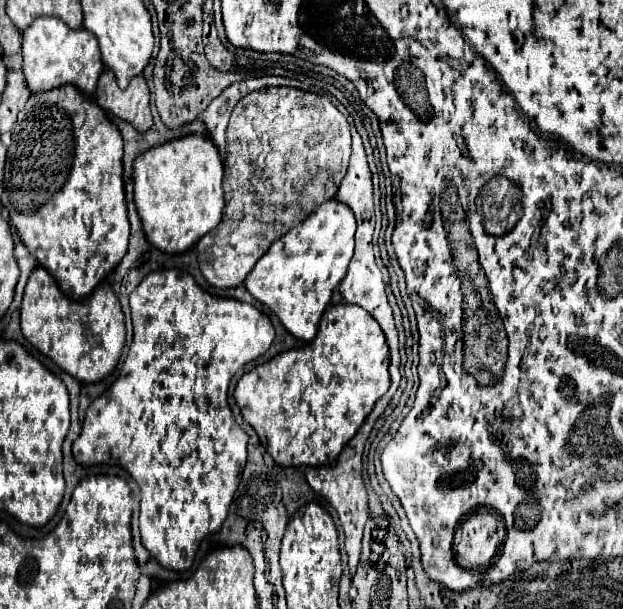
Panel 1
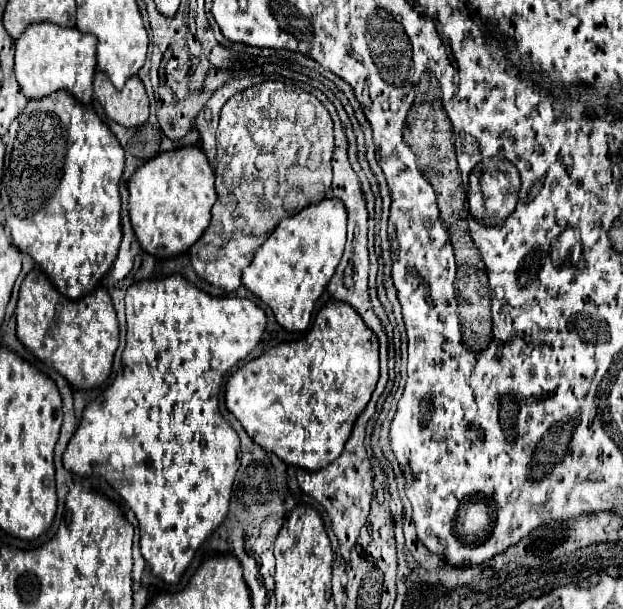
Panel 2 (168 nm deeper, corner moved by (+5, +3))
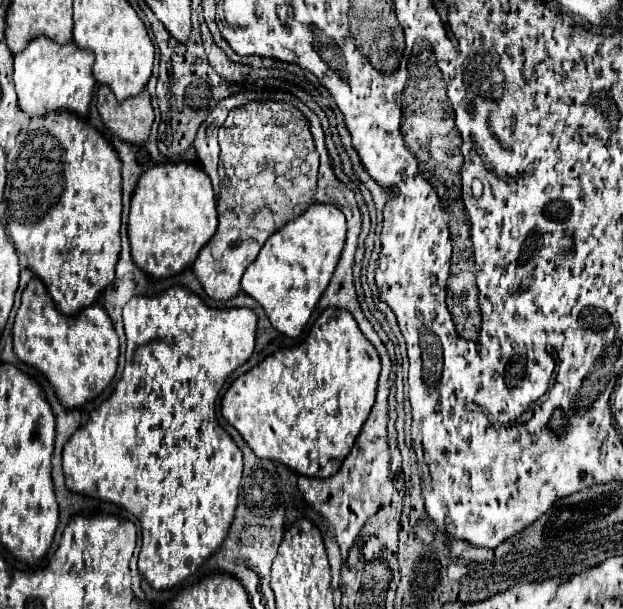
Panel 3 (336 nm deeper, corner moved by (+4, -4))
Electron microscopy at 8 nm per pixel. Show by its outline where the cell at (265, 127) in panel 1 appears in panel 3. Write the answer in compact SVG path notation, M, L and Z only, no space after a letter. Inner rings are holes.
M256 100L230 110L218 140L222 188L218 230L202 248L192 270L210 298L230 300L240 292L240 278L264 242L314 202L318 152L304 114L290 104L272 100Z

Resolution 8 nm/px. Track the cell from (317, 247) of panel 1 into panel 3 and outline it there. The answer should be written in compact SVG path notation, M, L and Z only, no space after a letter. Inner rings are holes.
M314 202L308 210L298 214L292 222L268 238L256 260L244 272L242 290L264 308L270 324L278 332L296 338L310 320L314 306L318 304L334 274L340 252L344 248L344 240L344 214L334 204Z

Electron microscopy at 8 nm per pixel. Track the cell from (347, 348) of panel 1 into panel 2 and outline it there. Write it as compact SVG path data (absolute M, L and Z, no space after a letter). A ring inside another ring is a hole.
M331 301L327 303L315 317L311 329L307 331L307 335L299 341L291 341L291 343L283 343L283 345L277 345L273 347L271 351L263 353L261 357L245 363L235 375L231 375L231 379L227 381L225 385L225 405L227 409L241 421L241 425L245 427L245 431L249 433L249 437L259 445L263 447L265 451L271 451L275 453L279 459L283 459L287 465L297 465L297 467L303 467L303 469L311 469L311 471L317 471L317 469L323 469L325 465L333 463L341 451L343 451L343 445L345 441L349 439L351 435L351 429L353 429L353 423L355 419L359 417L359 413L365 409L365 405L369 403L371 399L371 393L375 391L377 387L377 381L379 381L379 341L375 339L375 333L371 333L371 329L363 323L361 315L351 307L347 305L345 301Z

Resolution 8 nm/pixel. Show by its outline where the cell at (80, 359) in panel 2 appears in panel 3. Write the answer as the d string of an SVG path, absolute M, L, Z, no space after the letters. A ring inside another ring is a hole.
M32 278L22 294L14 328L14 354L38 368L52 384L56 398L68 410L80 408L96 398L114 378L118 368L118 336L112 320L100 304L94 304L80 314L64 316L52 302L44 282Z

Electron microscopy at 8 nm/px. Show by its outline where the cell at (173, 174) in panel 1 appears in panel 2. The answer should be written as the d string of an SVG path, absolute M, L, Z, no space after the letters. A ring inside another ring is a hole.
M199 145L179 147L143 163L129 179L129 215L139 245L155 257L185 253L207 229L215 199L215 171Z

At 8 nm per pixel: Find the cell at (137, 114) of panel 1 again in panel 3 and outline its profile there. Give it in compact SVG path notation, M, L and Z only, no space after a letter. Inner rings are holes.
M100 86L96 96L98 112L106 130L114 132L120 140L134 146L140 146L148 140L154 122L154 108L146 90L124 102L116 102L112 90L108 86Z

